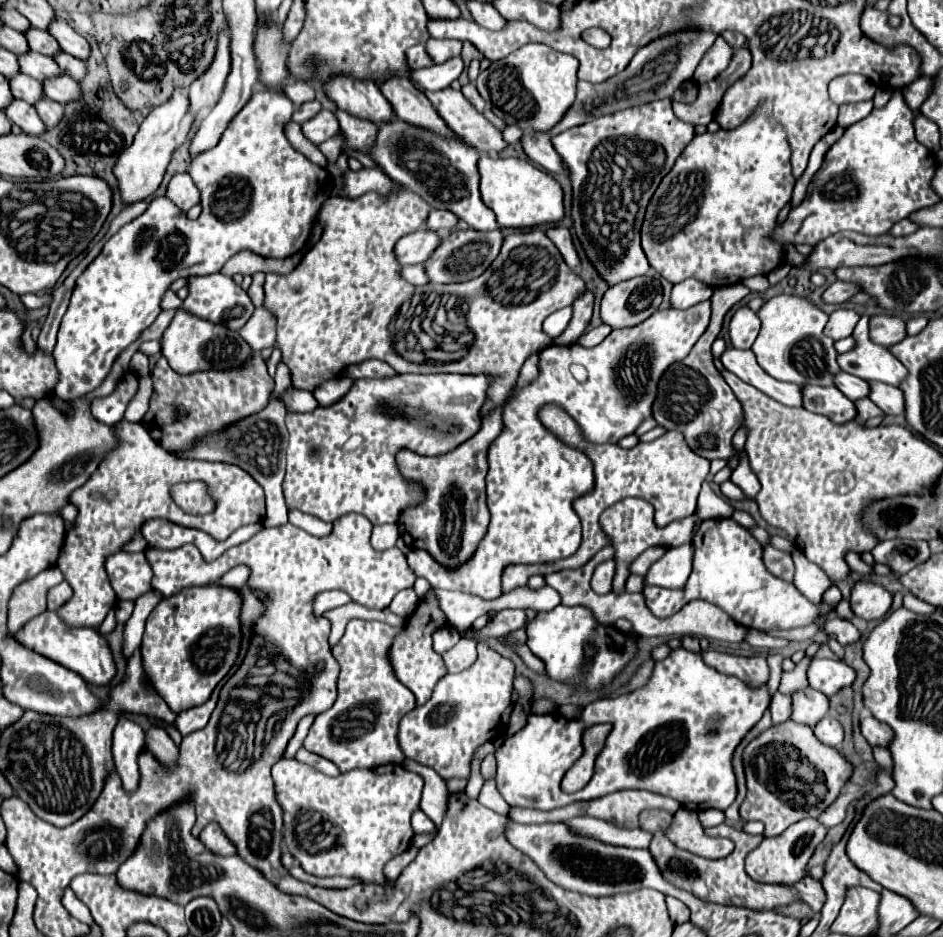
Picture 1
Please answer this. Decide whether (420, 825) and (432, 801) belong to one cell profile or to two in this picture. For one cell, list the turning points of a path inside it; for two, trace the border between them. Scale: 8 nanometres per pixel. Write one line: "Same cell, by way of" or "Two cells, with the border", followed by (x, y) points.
Two cells, with the border (420, 809), (423, 810), (423, 812), (425, 812), (425, 814), (429, 816), (429, 818), (433, 821), (433, 824), (435, 824), (436, 831)

